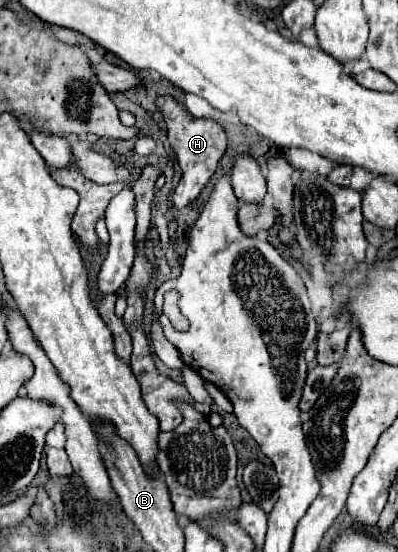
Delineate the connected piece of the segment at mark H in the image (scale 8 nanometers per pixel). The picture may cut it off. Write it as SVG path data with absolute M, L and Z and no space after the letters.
M167 95L157 97L155 103L157 103L157 109L163 113L163 119L167 121L167 129L169 129L167 139L169 139L169 145L175 151L175 157L177 157L179 167L183 171L181 181L175 187L173 197L171 197L173 207L181 209L181 207L187 207L189 203L193 203L197 199L201 189L207 185L207 181L215 173L215 169L219 165L219 159L225 153L227 137L225 137L223 127L217 121L213 121L213 119L197 119L181 103L167 105Z

